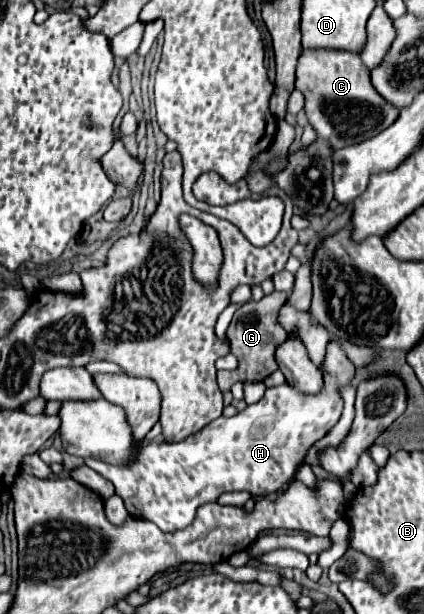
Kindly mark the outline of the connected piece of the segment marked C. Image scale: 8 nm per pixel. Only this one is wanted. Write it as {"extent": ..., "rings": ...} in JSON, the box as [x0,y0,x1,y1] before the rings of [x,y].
{"extent":[295,50,399,150],"rings":[[[303,50],[297,64],[295,88],[305,96],[305,112],[307,112],[309,124],[315,128],[317,136],[327,140],[335,150],[353,146],[367,138],[377,136],[387,126],[391,126],[391,122],[395,122],[395,118],[399,116],[399,110],[389,102],[385,102],[373,88],[369,70],[367,66],[363,66],[361,58],[347,50]]]}

